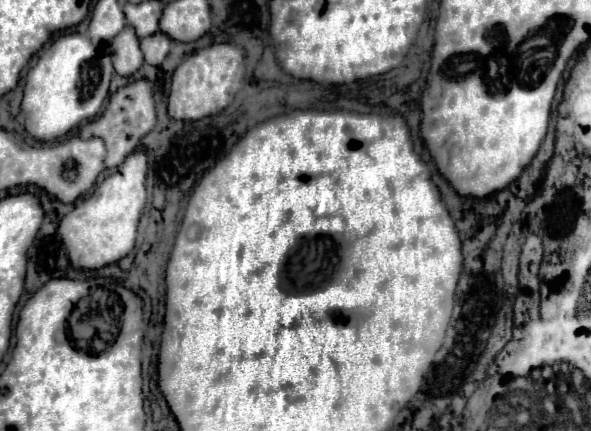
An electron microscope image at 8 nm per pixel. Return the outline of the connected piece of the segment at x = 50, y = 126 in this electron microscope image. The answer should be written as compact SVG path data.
M64 34L38 54L36 66L28 70L22 112L26 112L24 130L38 142L58 140L76 130L84 120L90 122L100 112L110 78L114 74L108 46L94 46L88 36Z

